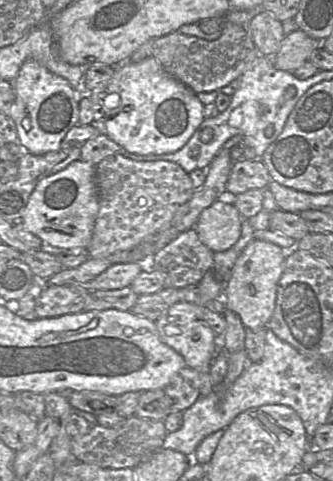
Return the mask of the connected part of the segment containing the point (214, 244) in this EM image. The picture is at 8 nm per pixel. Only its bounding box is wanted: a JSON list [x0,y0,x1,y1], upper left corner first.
[195,199,242,252]

